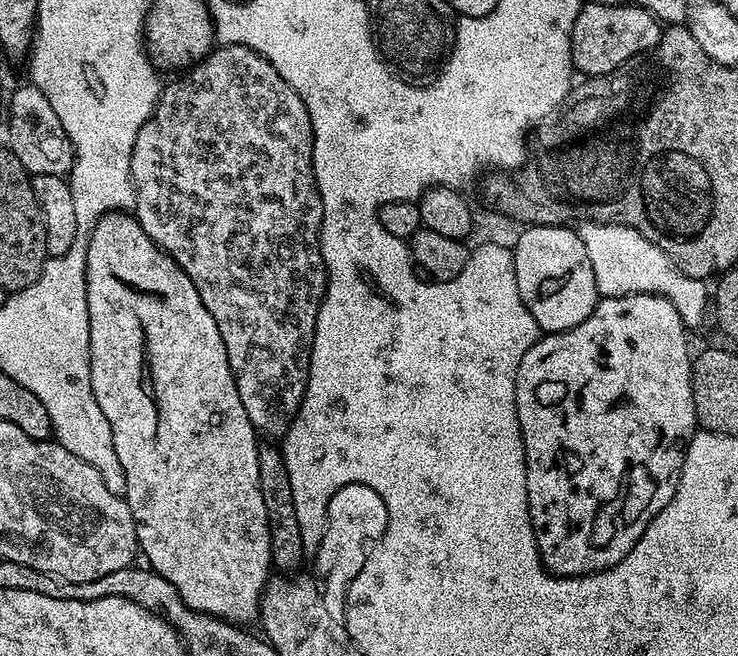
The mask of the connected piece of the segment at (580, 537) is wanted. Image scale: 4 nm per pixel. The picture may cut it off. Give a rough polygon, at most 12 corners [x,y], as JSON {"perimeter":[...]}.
{"perimeter":[[605,296],[516,368],[553,576],[612,568],[698,431],[689,329]]}

